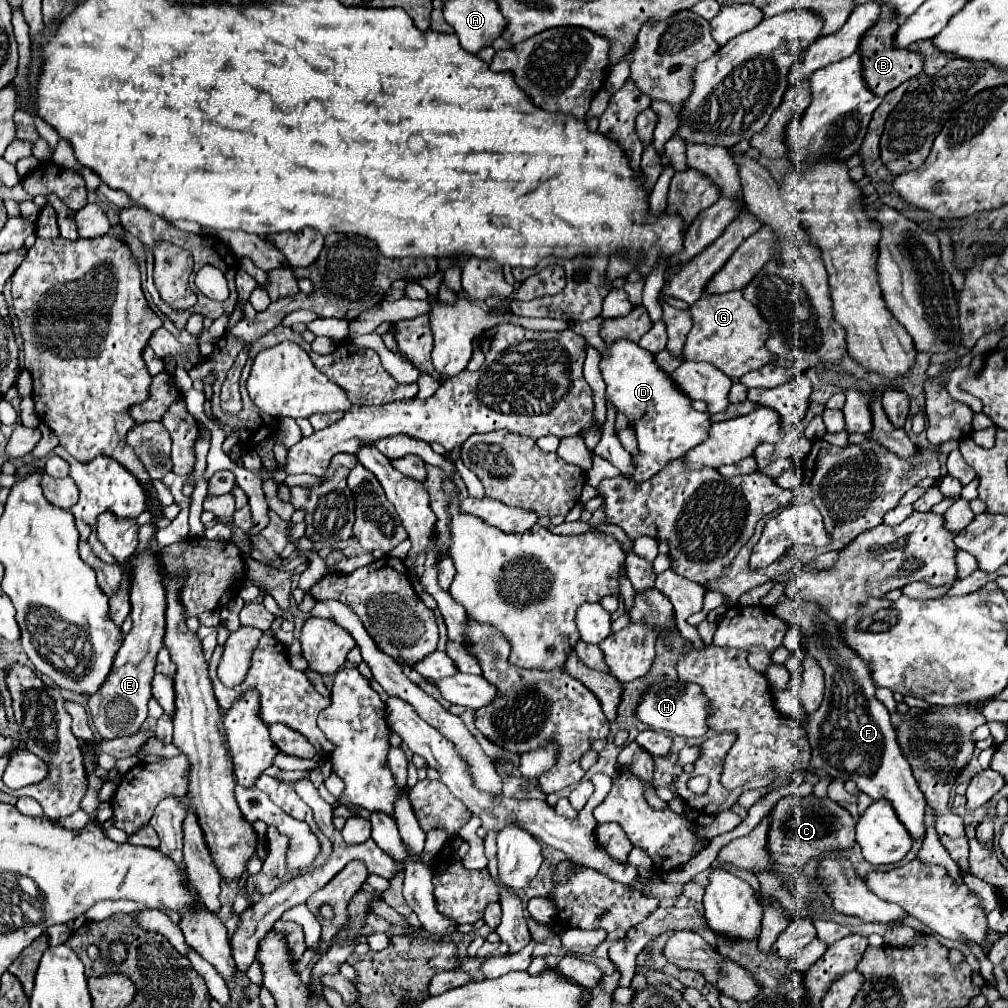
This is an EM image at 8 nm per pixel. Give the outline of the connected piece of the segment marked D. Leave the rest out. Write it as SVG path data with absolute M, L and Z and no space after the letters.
M577 321L569 327L577 335L585 335L589 345L599 351L599 369L607 385L605 401L611 403L617 413L623 413L637 433L639 455L633 457L635 469L631 471L631 479L645 481L647 477L653 477L659 469L663 469L663 465L667 465L667 461L683 457L689 449L707 439L711 415L707 411L699 413L693 409L691 397L685 397L675 381L671 381L671 375L657 365L653 353L641 349L635 341L603 341L603 337L597 333L599 325L595 321Z

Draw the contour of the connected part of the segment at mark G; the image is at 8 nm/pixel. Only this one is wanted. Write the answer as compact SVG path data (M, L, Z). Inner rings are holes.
M729 291L723 295L705 293L695 305L689 307L693 327L683 345L683 357L687 361L707 361L719 367L731 379L755 371L771 361L771 353L765 347L769 337L769 325L759 315L757 307L743 299L741 291Z

